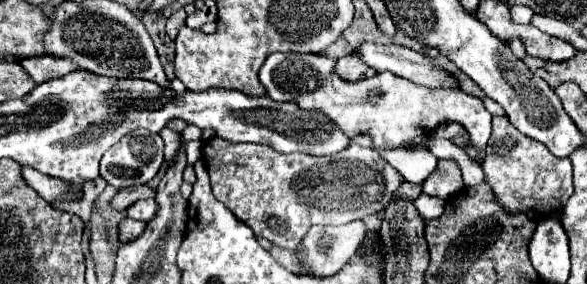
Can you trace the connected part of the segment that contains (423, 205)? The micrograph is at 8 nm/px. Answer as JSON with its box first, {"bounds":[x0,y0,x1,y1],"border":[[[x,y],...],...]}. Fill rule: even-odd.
{"bounds":[414,193,445,221],"border":[[[422,193],[417,200],[415,200],[414,204],[424,220],[429,221],[433,220],[433,218],[439,218],[439,214],[443,214],[445,200]]]}

